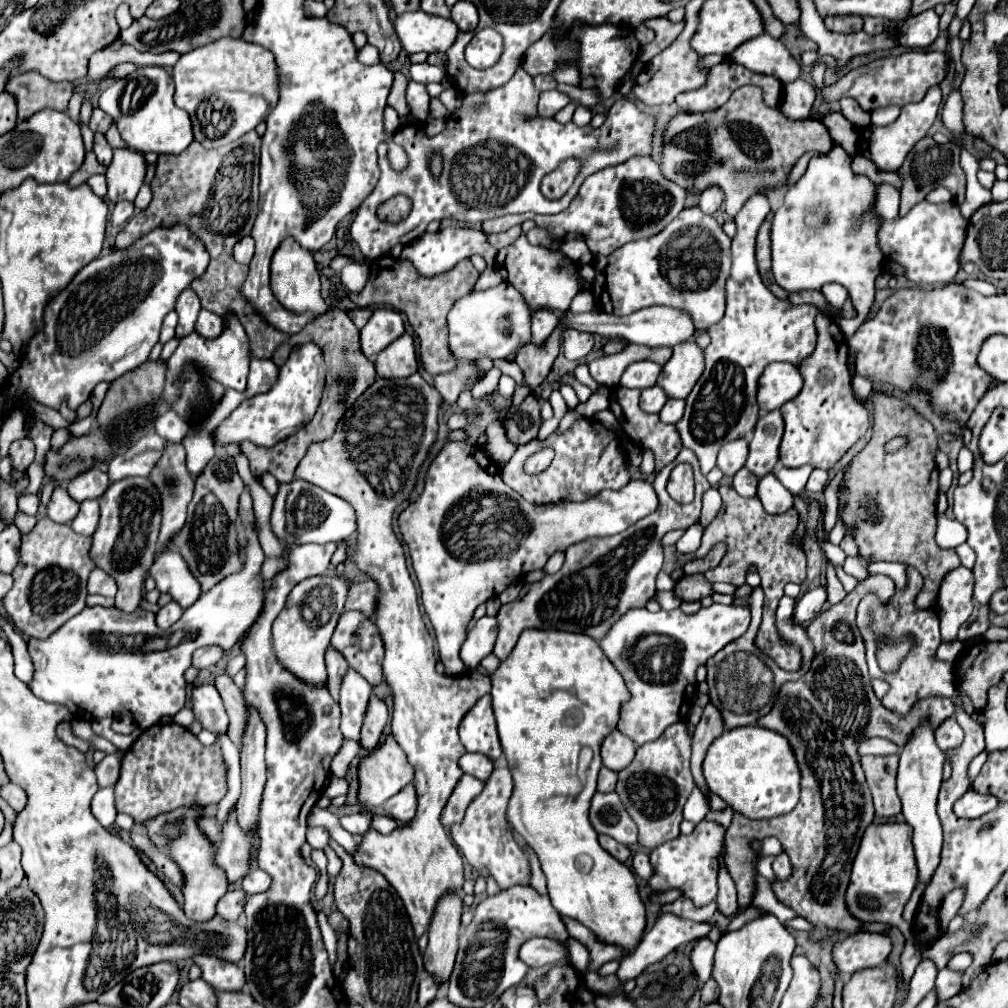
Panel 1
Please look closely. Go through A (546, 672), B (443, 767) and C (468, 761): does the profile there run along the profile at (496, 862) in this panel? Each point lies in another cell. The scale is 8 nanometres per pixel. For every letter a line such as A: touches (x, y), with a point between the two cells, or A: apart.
A: touches (507, 805)
B: touches (455, 845)
C: touches (490, 774)

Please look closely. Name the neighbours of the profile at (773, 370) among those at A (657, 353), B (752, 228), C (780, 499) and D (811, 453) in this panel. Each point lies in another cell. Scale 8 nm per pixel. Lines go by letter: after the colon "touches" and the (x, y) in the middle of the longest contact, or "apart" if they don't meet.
A: apart
B: touches (761, 374)
C: apart
D: touches (799, 391)

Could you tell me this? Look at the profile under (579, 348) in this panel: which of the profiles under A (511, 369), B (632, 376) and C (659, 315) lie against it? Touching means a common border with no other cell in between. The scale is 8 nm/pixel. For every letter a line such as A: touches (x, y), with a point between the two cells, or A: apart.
A: apart
B: apart
C: touches (580, 330)

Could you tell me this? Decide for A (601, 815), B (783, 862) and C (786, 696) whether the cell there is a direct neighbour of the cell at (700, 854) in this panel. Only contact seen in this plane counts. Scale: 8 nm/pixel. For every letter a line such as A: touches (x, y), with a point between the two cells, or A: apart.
A: apart
B: apart
C: touches (724, 845)

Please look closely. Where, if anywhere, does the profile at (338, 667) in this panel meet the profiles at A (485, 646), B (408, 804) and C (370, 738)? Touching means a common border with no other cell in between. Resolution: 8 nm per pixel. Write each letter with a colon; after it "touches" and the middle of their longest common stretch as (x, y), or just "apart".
A: apart
B: apart
C: apart

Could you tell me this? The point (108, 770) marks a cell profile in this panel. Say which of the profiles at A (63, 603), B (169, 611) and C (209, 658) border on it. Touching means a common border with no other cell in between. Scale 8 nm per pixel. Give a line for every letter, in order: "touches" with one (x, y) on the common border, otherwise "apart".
A: apart
B: apart
C: apart

